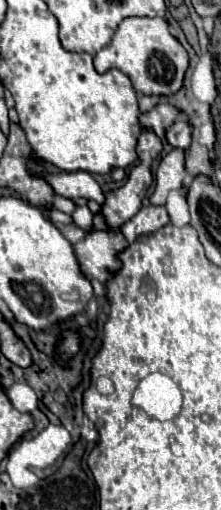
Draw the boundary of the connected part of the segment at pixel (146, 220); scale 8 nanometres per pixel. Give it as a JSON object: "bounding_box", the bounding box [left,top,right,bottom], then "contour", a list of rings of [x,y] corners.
{"bounding_box":[122,205,170,243],"contour":[[[148,205],[148,207],[142,207],[128,223],[122,225],[122,233],[126,235],[126,239],[130,243],[134,243],[136,237],[146,235],[146,233],[154,233],[168,223],[170,223],[170,219],[168,219],[166,207]]]}

